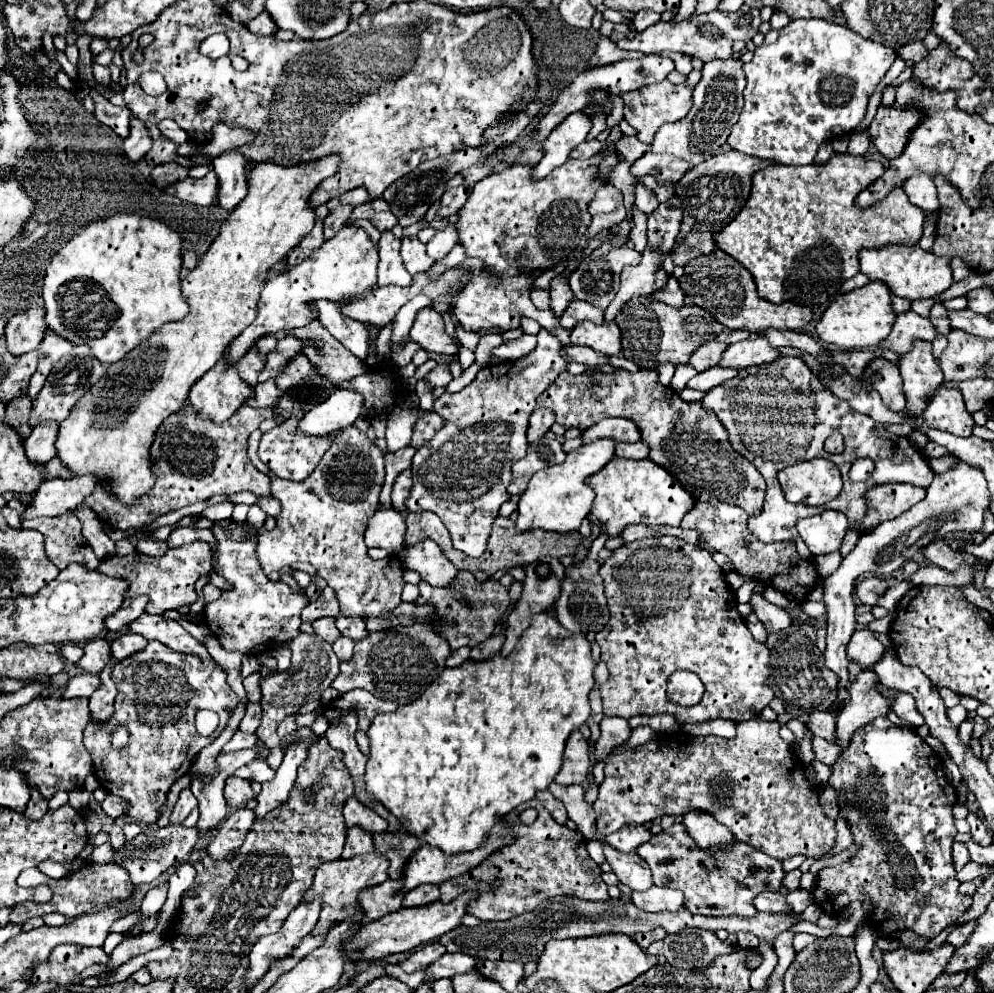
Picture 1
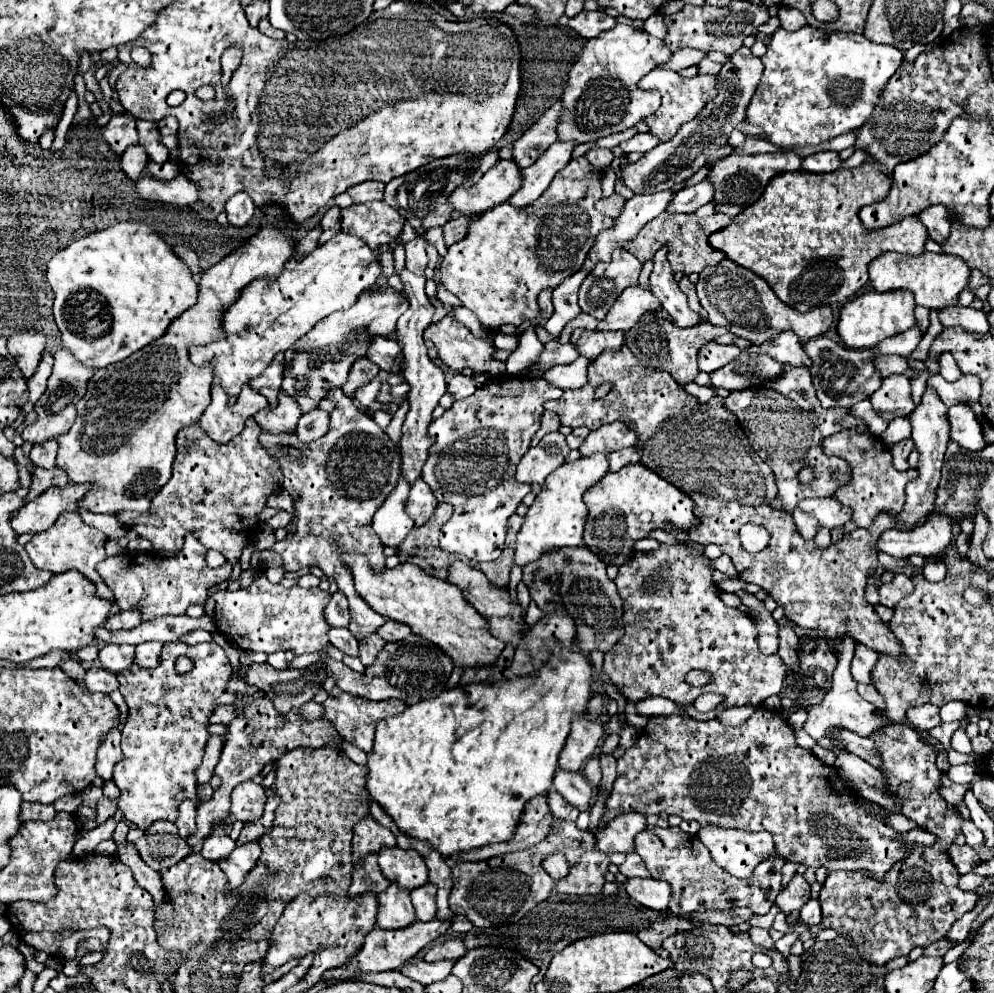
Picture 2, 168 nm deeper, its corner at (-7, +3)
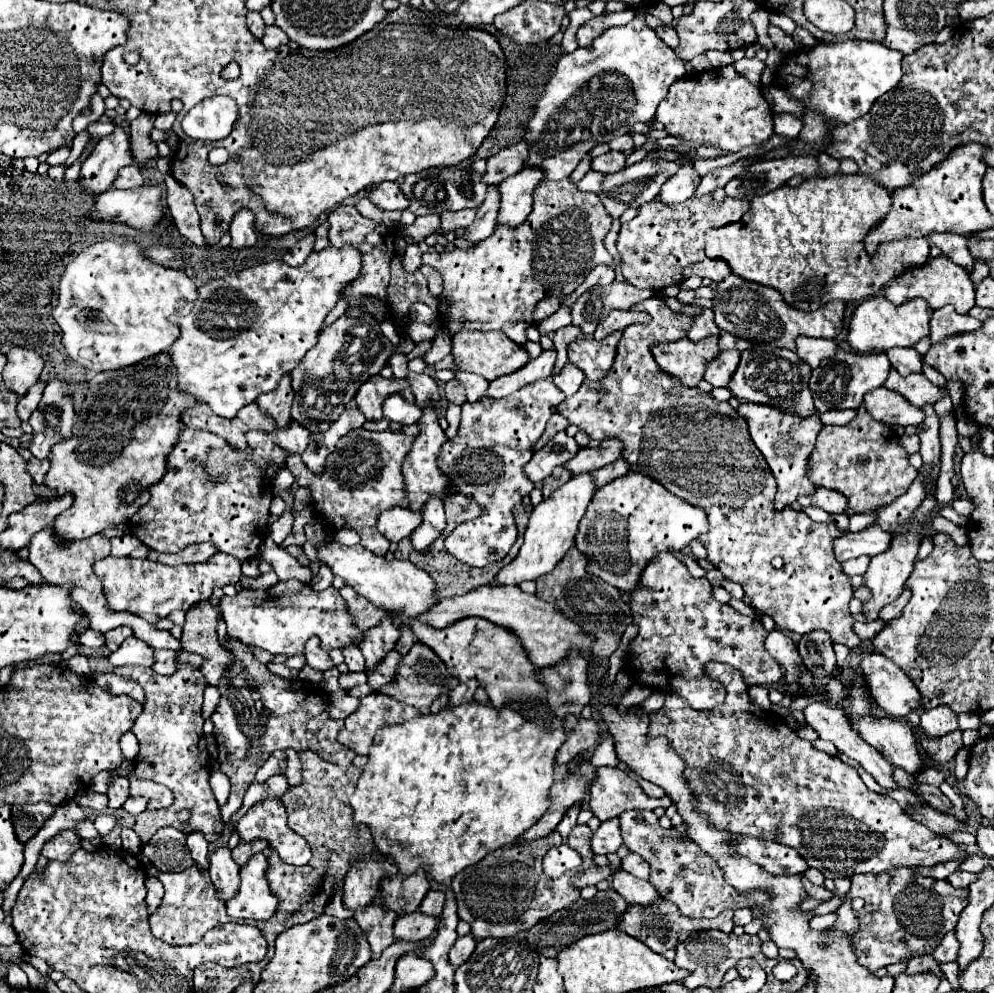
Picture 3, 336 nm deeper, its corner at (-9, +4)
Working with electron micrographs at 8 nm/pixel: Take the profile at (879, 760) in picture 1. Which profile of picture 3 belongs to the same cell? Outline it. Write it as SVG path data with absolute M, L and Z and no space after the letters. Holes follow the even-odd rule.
M898 867L898 869L884 871L880 875L870 875L870 873L854 875L854 877L850 877L850 883L852 883L852 887L850 887L844 903L834 911L836 921L830 929L844 931L852 939L852 947L856 951L858 963L872 973L880 967L888 967L890 963L908 961L914 955L932 953L938 947L940 939L956 927L960 911L968 905L968 889L954 889L946 879L938 881L932 877L924 877L916 871L916 867ZM854 897L864 899L864 909L860 909L860 911L852 909Z

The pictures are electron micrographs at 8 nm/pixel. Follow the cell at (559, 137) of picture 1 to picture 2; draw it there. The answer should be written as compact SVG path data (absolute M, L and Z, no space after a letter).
M556 142L552 144L530 168L522 170L522 186L520 190L508 200L516 208L526 208L534 200L542 196L542 192L548 188L552 178L558 170L562 170L570 158L572 158L574 142Z

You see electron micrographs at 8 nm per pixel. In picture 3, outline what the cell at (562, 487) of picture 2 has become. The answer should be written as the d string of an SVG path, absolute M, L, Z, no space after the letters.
M580 473L572 475L562 487L558 487L548 499L544 499L540 505L534 507L528 529L524 533L524 543L520 547L520 553L516 559L506 565L496 581L500 585L518 585L520 581L534 581L540 575L546 575L556 567L556 563L566 555L570 547L574 547L574 537L578 531L578 523L596 491L596 485L592 483L592 473Z

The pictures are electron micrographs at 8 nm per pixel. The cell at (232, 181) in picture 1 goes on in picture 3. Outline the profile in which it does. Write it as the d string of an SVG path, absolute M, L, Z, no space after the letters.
M242 207L236 211L232 223L230 223L230 235L232 235L232 249L242 249L242 247L252 247L256 243L256 227L254 227L254 215L250 209Z

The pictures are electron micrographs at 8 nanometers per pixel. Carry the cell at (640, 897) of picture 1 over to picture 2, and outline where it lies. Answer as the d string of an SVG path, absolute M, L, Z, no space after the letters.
M630 878L624 882L624 890L630 898L638 900L640 906L664 912L670 902L670 886L654 878Z

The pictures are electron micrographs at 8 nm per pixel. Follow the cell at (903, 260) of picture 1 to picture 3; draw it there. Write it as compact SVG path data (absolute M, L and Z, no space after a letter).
M938 255L938 257L928 259L928 263L924 263L920 267L912 267L912 269L906 269L900 275L896 275L884 287L884 297L888 301L892 301L894 305L900 305L900 303L914 299L914 297L922 297L922 299L926 299L930 309L940 309L950 303L956 307L958 313L964 315L974 307L974 285L970 281L970 273L964 267L952 263L944 255Z

